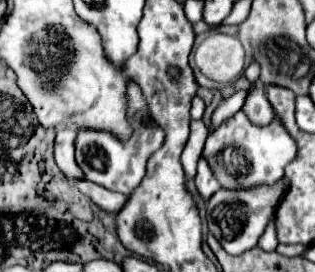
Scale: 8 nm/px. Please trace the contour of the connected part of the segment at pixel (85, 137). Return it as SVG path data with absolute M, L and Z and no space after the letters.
M133 80L127 82L125 98L127 98L127 116L129 116L129 124L133 130L131 138L119 140L115 134L105 132L105 130L79 128L75 148L77 148L77 164L85 172L87 180L91 180L103 188L109 188L113 192L121 192L121 194L129 196L141 184L141 180L145 176L147 160L151 158L153 152L157 152L161 148L161 144L165 140L165 132L149 120L145 98L141 94L141 88Z

